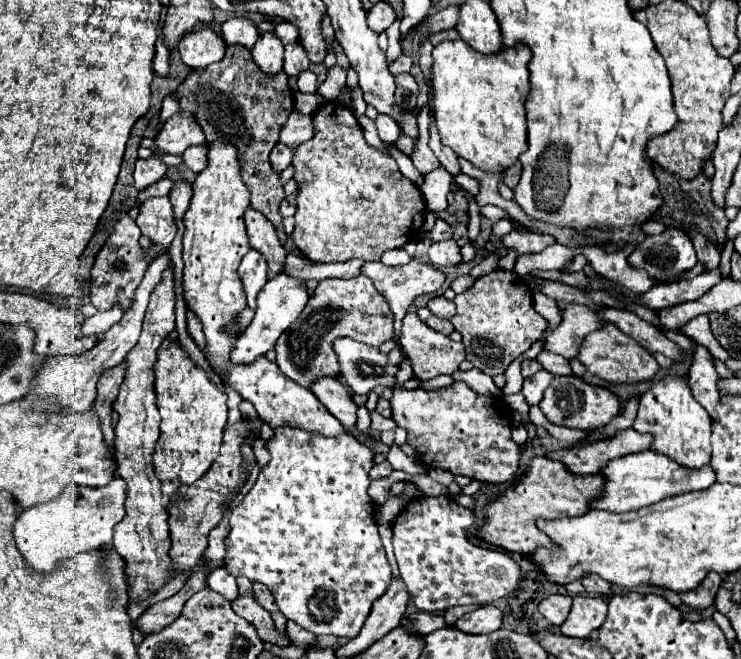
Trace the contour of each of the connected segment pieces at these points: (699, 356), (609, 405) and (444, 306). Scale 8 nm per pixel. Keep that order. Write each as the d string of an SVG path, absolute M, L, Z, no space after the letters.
M695 347L693 361L689 367L689 385L693 389L693 397L707 409L707 413L715 419L717 417L717 403L719 391L715 387L719 375L715 369L715 359L707 347Z
M577 375L569 377L555 377L553 383L547 387L541 403L539 403L543 415L555 423L555 425L567 425L573 429L583 431L597 431L603 429L609 421L613 421L621 413L621 401L615 393L611 393L607 387L585 383Z
M443 295L429 299L427 307L431 309L431 313L433 313L433 315L437 315L437 317L443 317L443 319L451 319L451 317L455 315L455 305L453 305L453 301L445 299Z

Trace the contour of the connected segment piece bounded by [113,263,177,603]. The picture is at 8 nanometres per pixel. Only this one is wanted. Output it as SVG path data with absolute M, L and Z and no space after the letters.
M173 263L163 273L157 289L151 293L151 301L145 313L143 331L137 345L127 353L125 363L125 379L121 383L119 395L113 403L113 409L119 413L119 421L115 425L115 447L117 447L117 473L127 483L127 501L125 501L125 517L117 523L113 535L113 547L125 561L125 575L129 585L129 601L137 603L153 597L163 585L173 579L171 569L171 537L167 525L167 511L161 505L161 481L153 469L153 453L155 443L159 439L159 411L155 405L153 391L153 363L157 359L159 345L167 339L167 335L175 329L175 279L173 279Z

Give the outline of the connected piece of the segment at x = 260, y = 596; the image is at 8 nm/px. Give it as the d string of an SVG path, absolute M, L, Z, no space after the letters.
M253 583L253 591L255 591L255 599L261 603L263 609L267 609L269 613L277 613L277 607L275 607L275 601L273 601L273 593L265 585Z

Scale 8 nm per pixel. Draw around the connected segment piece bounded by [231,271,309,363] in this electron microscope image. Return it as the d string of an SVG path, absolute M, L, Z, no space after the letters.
M281 271L277 277L269 279L267 285L261 289L261 293L257 295L257 309L255 309L255 317L253 321L247 325L247 329L241 333L237 347L231 351L231 361L233 363L251 363L255 361L259 355L265 355L269 349L273 349L275 341L279 339L279 335L297 319L297 315L305 309L309 299L309 289L307 289L307 281L305 279L297 279L287 275L285 271Z

